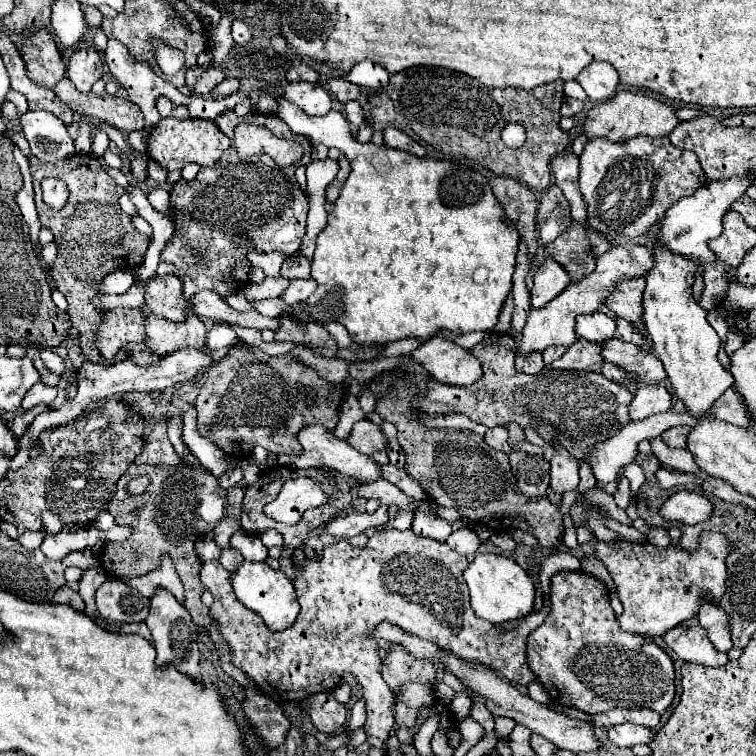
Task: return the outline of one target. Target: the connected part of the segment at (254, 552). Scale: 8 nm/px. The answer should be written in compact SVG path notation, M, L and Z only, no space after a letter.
M235 532L231 536L231 548L237 548L249 562L263 562L267 558L267 548L261 544L261 540L245 532Z

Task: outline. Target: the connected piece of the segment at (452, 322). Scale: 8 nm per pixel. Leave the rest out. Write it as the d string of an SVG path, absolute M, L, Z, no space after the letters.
M279 100L277 116L293 130L293 134L303 134L309 140L319 140L329 148L335 146L351 162L351 174L349 174L347 182L343 184L341 194L335 202L333 210L327 216L327 226L317 236L317 248L315 248L315 256L311 262L311 276L317 280L317 290L307 298L311 318L315 318L319 322L339 322L349 330L351 340L355 344L367 344L367 346L375 344L375 342L387 344L393 340L401 340L405 336L415 336L415 338L427 340L429 336L433 336L441 328L457 332L457 334L465 334L465 332L473 332L473 330L491 330L497 324L499 312L501 312L501 308L503 308L503 304L505 304L505 300L513 288L511 276L515 270L515 254L517 254L519 234L517 234L517 228L513 226L513 222L507 220L501 202L497 200L497 196L493 194L493 190L489 186L489 178L481 170L467 166L467 164L461 164L457 160L411 156L411 152L395 150L395 148L389 148L385 144L383 146L375 146L373 142L363 144L363 142L353 138L347 118L337 110L331 110L325 116L305 116L305 112L301 112L299 108L293 108L293 104L285 104L285 100Z

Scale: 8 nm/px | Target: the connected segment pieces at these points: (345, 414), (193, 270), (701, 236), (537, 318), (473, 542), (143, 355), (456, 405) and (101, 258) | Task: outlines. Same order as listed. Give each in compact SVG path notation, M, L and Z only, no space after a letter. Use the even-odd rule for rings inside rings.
M347 394L343 398L343 402L339 406L339 416L341 416L341 420L339 420L337 428L335 428L335 436L341 438L341 440L349 438L349 432L351 432L353 424L359 422L361 418L365 418L365 414L363 414L363 410L361 410L361 406L359 406L359 402L357 402L357 398L353 394Z
M231 146L227 152L221 154L217 166L213 168L201 168L195 180L183 180L175 182L171 186L171 208L169 218L175 226L173 236L165 244L161 252L161 260L173 264L179 270L179 278L183 282L183 300L189 302L199 290L213 290L221 296L231 296L233 292L239 292L247 286L247 276L251 270L251 262L247 258L247 252L283 252L285 256L293 256L301 248L301 238L305 236L307 228L307 212L309 212L309 196L301 190L301 186L295 180L295 168L287 166L279 168L270 157L256 155L247 160L241 160ZM237 238L247 238L249 246L237 246ZM185 250L197 250L205 254L205 266L191 266L191 258L175 258L177 254L183 254Z
M729 178L729 180L719 180L719 182L709 182L705 188L699 188L691 196L685 196L677 204L673 204L665 216L659 220L659 230L651 238L649 246L665 246L667 250L681 254L691 260L699 260L703 264L713 264L717 262L715 252L709 248L709 240L721 236L723 226L721 220L725 212L729 210L731 202L743 196L747 186L751 186L755 178Z
M621 244L605 252L603 256L597 258L597 268L589 276L581 278L579 282L571 282L557 298L553 298L547 306L543 308L531 308L527 316L527 324L523 328L523 342L521 342L521 352L543 352L547 346L553 344L563 344L571 346L575 342L575 316L577 314L591 314L597 312L609 294L613 294L615 284L623 280L631 280L637 276L647 274L653 268L653 252L647 246L637 246L637 244Z
M459 528L459 530L455 530L447 540L445 540L445 544L451 548L451 550L455 550L455 552L459 552L459 554L465 554L465 556L471 556L471 554L475 554L477 550L479 550L479 538L477 538L477 534L471 530L471 528Z
M129 344L129 346L123 346L115 354L115 358L111 358L111 362L121 362L121 360L125 360L129 356L131 356L131 360L137 366L149 366L149 364L159 364L161 362L161 356L151 352L147 344Z
M487 334L483 338L483 342L479 342L475 348L471 348L471 354L475 354L483 362L483 372L485 372L477 384L461 388L461 386L447 386L447 384L431 382L427 396L415 398L413 404L417 408L421 408L423 412L429 412L429 414L461 412L461 414L469 416L471 420L485 424L487 428L517 422L521 428L533 428L549 444L561 444L577 460L589 458L589 454L593 452L597 442L611 438L627 422L631 422L627 408L631 404L633 394L627 388L623 388L621 384L611 382L603 374L593 374L593 372L569 372L569 370L565 370L565 372L547 370L545 372L543 370L537 376L521 374L515 370L515 364L513 364L514 345L515 342L509 334Z
M75 154L73 158L59 162L41 162L31 158L31 176L35 188L35 204L39 212L41 226L49 228L55 236L59 254L51 266L55 284L59 292L67 298L69 318L81 334L81 350L87 360L105 362L103 354L97 352L95 334L97 324L101 324L101 308L95 308L91 298L101 296L99 284L113 270L137 270L143 264L147 252L149 236L137 232L131 224L129 214L125 214L117 200L125 194L125 188L115 184L115 180L101 168L101 164L91 154ZM47 176L59 178L67 184L69 200L61 210L49 208L41 198L41 180Z

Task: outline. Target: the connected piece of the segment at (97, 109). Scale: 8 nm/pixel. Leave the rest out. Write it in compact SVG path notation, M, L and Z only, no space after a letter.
M63 78L55 86L55 92L73 112L107 122L107 124L119 128L121 132L129 134L131 130L143 128L143 112L129 98L117 98L117 96L101 98L95 94L81 94L73 88L73 84L67 78Z

